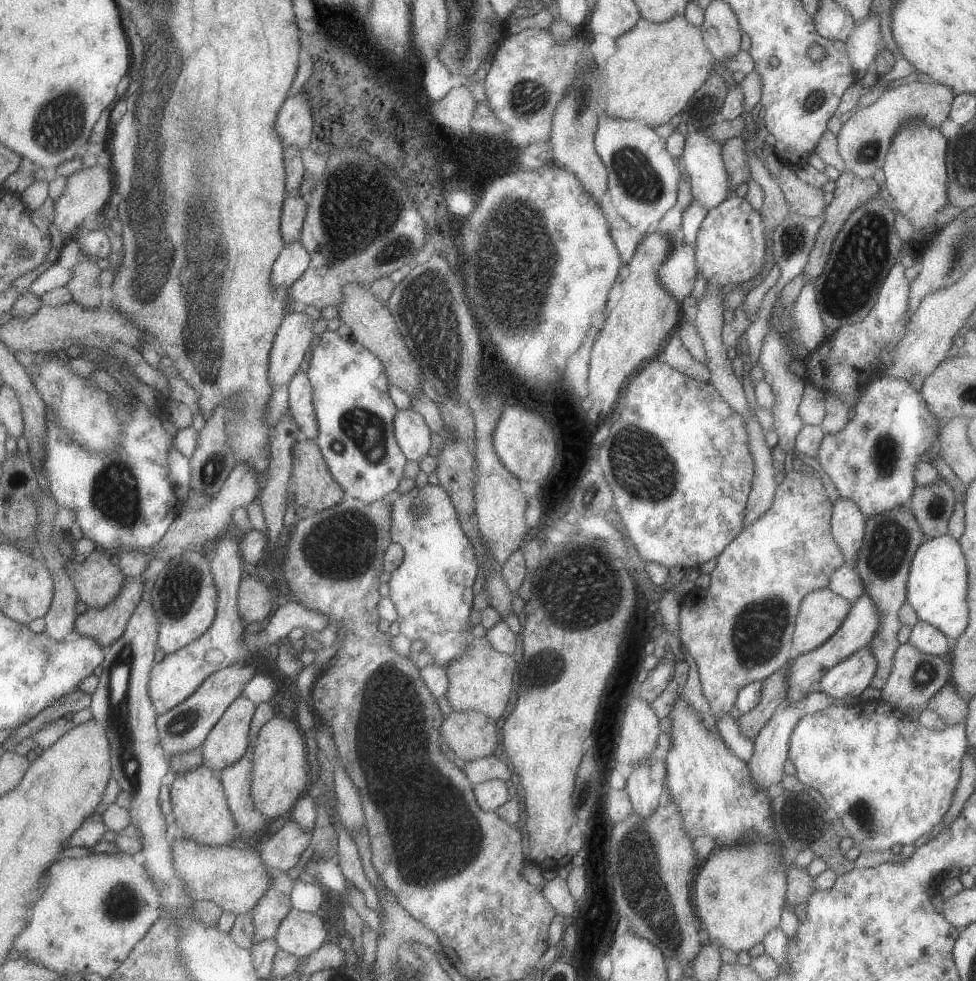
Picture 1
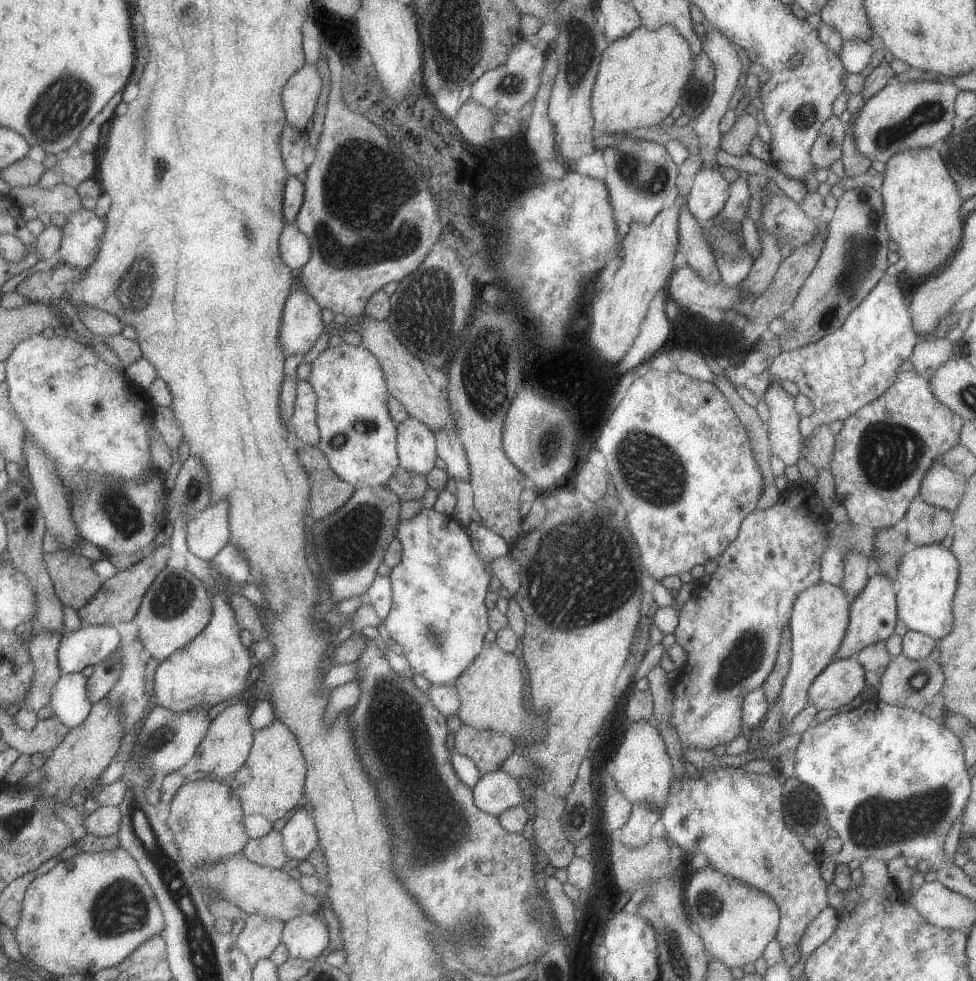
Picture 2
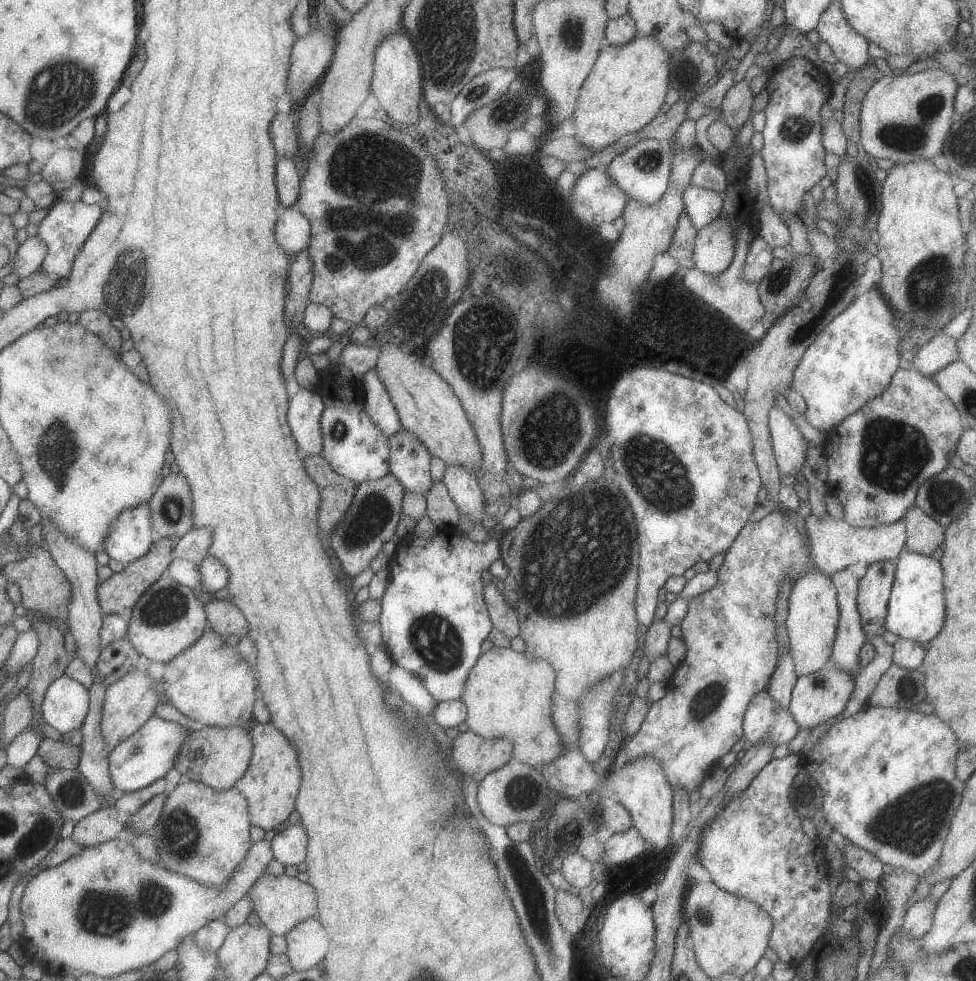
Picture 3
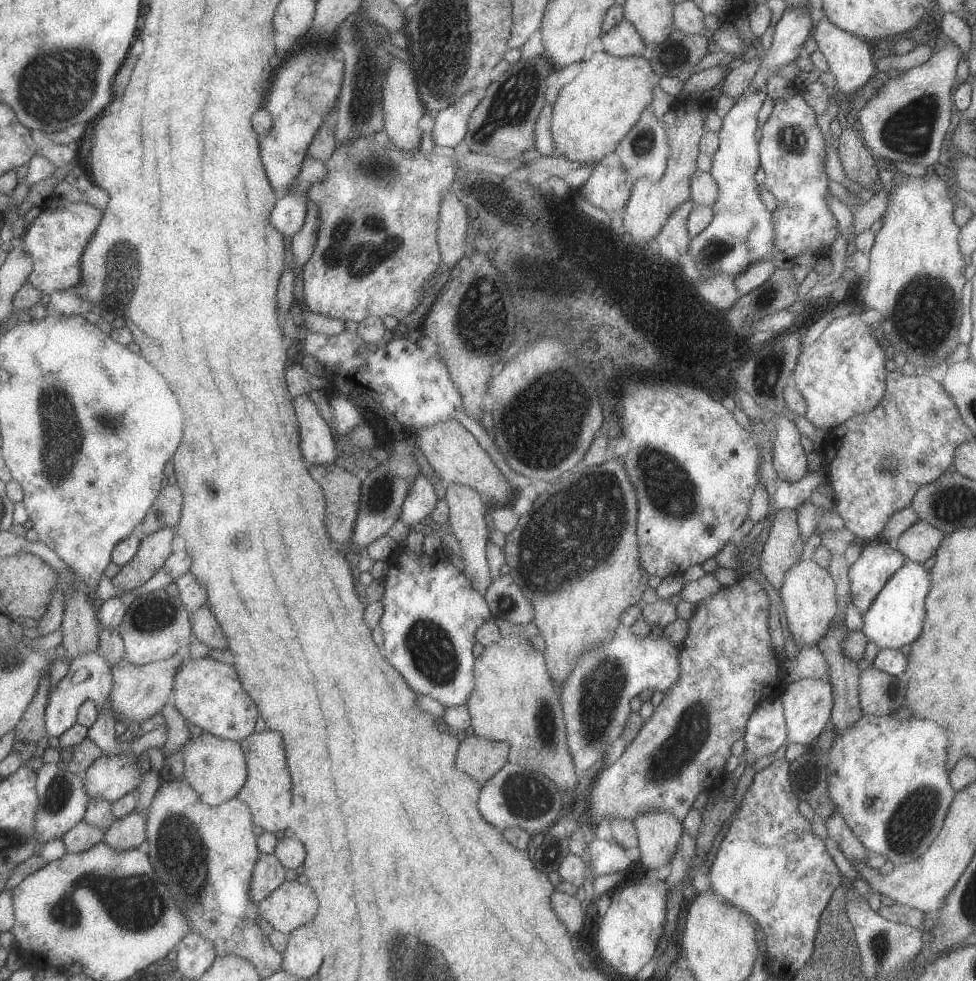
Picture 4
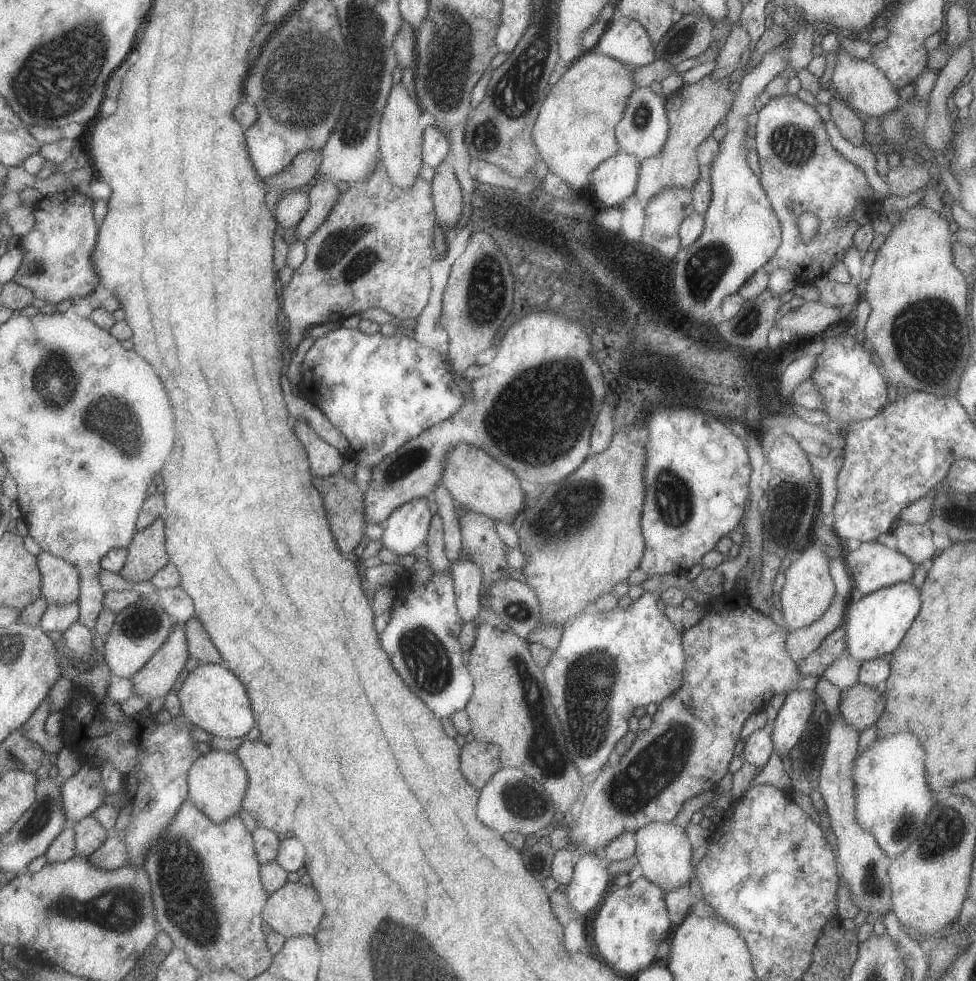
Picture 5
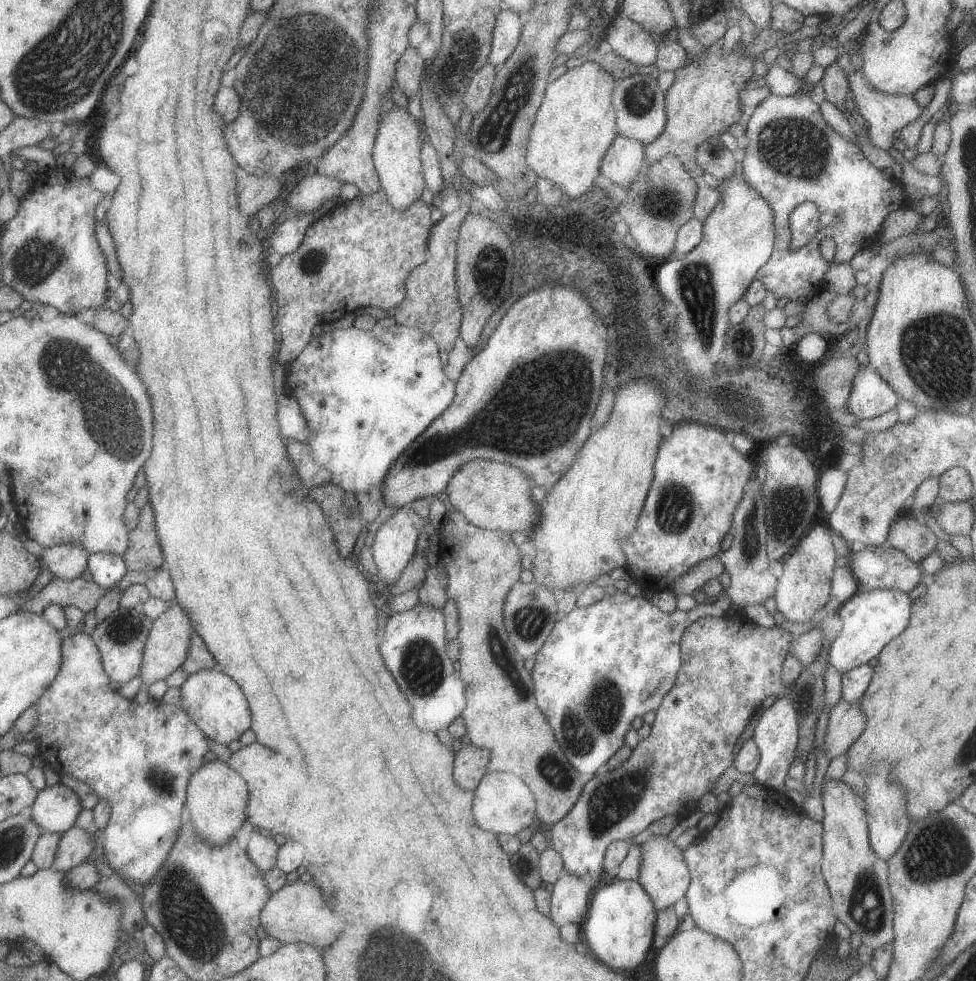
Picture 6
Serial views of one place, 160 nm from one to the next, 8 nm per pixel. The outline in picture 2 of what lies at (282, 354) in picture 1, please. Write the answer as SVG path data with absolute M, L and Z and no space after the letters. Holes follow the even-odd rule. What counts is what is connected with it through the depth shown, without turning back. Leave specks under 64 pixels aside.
M296 284L296 290L298 291L292 292L288 297L280 322L280 348L286 359L295 354L306 354L315 345L320 334L329 330L322 320L322 308L319 302L298 284Z

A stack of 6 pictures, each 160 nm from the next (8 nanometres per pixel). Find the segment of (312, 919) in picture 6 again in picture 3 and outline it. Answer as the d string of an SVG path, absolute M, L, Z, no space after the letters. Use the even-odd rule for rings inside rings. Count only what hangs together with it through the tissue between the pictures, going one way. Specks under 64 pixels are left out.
M263 875L248 890L246 896L251 898L253 912L274 935L285 935L300 921L318 914L316 891L310 884L304 884L298 877L281 875Z

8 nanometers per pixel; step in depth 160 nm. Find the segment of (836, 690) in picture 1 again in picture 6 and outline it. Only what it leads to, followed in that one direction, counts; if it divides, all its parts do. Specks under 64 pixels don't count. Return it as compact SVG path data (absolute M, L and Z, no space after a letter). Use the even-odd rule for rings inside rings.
M780 697L768 710L761 710L753 739L759 748L759 765L753 772L754 778L771 791L785 792L786 774L790 764L797 756L799 744L799 714L789 697Z

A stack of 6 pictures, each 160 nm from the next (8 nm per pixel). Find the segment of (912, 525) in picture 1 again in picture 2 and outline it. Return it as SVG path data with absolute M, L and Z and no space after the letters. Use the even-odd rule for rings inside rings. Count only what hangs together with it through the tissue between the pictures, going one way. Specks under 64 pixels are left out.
M884 527L874 535L873 560L877 564L877 574L887 575L894 582L898 592L898 582L895 578L902 556L902 548L908 539L905 534L895 527ZM885 641L868 645L861 650L856 658L865 670L865 686L877 689L882 675L888 668L893 656L888 653Z

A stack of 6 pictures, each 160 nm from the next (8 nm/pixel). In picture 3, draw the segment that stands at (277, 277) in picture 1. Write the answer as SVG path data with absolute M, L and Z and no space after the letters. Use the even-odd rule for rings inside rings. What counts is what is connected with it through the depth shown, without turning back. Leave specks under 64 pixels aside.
M296 207L284 208L276 223L276 238L290 258L294 257L309 247L311 224Z

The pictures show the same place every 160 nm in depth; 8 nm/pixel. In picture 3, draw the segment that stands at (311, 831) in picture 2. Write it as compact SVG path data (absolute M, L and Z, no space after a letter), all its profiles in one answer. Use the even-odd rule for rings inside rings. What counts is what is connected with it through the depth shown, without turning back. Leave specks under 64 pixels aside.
M291 824L281 832L274 835L271 840L273 855L284 866L296 866L306 860L308 854L308 834L304 826Z

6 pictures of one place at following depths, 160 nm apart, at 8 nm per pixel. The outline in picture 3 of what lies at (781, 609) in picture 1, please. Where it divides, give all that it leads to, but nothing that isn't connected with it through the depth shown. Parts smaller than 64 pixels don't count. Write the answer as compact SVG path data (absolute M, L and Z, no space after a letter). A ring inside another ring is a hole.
M786 509L772 511L760 521L753 523L748 522L744 525L744 528L740 530L736 540L732 543L732 546L726 551L725 559L717 570L718 584L713 586L710 590L707 590L698 596L694 596L694 598L689 600L687 613L679 624L682 630L683 641L687 644L688 649L686 658L683 660L684 664L682 664L682 670L673 681L669 682L666 695L662 699L652 703L640 730L634 736L625 740L622 746L620 760L625 759L627 764L628 761L635 761L635 758L638 757L654 757L662 765L665 775L668 777L673 788L682 787L689 792L689 795L695 788L700 788L698 786L701 786L704 778L708 776L708 774L705 775L704 772L706 772L706 770L708 770L713 764L718 764L718 759L722 758L724 754L732 751L733 746L744 736L743 718L752 698L754 698L759 692L767 690L767 686L776 670L780 658L775 623L779 590L785 581L796 582L804 575L815 571L815 564L811 557L810 546L807 545L804 536L796 527L794 514L788 512Z

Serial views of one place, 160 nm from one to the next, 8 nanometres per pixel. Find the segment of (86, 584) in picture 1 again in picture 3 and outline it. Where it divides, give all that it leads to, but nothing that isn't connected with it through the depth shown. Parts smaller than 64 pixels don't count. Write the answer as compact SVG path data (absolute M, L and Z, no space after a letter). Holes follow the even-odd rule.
M34 546L28 551L28 555L19 561L11 561L1 567L9 581L14 581L20 586L23 611L38 611L46 613L50 618L66 621L69 615L69 604L72 596L72 585L65 572L54 562L47 548Z

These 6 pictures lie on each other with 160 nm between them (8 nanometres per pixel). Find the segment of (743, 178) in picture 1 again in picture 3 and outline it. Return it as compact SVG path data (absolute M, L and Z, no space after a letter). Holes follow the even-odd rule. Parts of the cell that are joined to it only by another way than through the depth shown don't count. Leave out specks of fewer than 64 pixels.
M745 80L731 86L728 90L721 104L722 116L733 131L738 132L750 119L750 116L753 116L752 102L754 102L754 98Z

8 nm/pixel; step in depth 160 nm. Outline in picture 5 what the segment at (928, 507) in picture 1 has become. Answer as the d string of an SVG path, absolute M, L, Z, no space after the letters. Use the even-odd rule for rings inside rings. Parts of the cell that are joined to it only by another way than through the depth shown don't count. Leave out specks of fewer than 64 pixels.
M902 523L892 529L896 537L896 548L916 566L930 563L939 552L932 539L933 530L926 525Z

